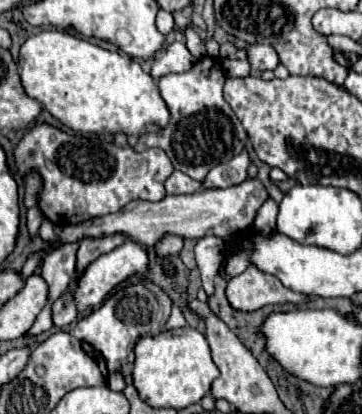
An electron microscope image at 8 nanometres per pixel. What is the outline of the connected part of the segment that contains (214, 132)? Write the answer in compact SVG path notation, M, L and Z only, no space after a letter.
M211 56L201 58L187 72L163 76L159 80L159 90L171 110L171 122L157 134L139 136L133 148L137 152L143 152L147 148L161 148L173 162L175 170L181 170L193 180L203 182L213 166L231 160L247 144L245 128L223 98L223 82L225 74L221 70L221 64Z

